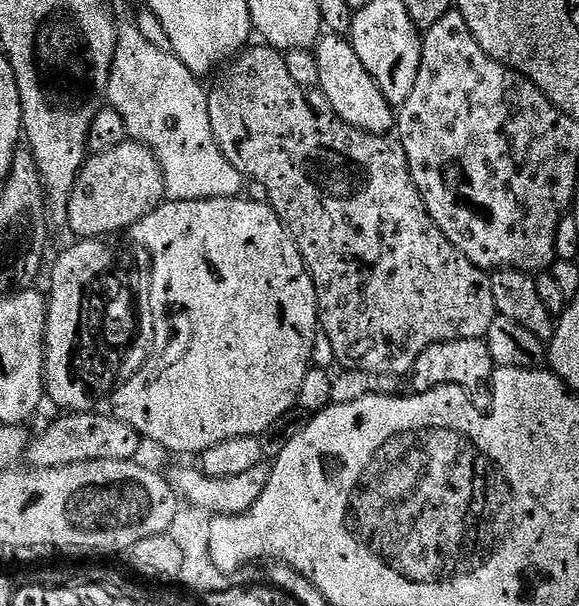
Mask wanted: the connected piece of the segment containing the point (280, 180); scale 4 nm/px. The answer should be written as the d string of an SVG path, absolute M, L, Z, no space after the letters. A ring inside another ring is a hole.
M268 45L244 48L232 61L220 68L217 80L213 88L208 88L209 116L211 117L211 133L215 133L215 141L235 165L235 169L242 176L257 179L259 186L265 190L264 198L267 200L273 212L278 215L289 231L290 237L295 241L299 253L305 262L305 268L309 270L309 276L313 278L315 293L317 294L317 322L323 339L329 342L335 358L341 362L340 366L346 371L366 371L367 373L391 373L392 375L408 376L413 369L413 362L423 352L436 343L446 343L452 339L479 339L484 340L485 333L491 321L497 315L497 306L491 297L489 275L460 251L443 232L435 225L435 221L427 213L425 202L421 200L419 189L409 172L407 155L403 153L403 145L400 139L392 134L376 135L367 133L363 129L355 129L347 125L331 109L327 97L319 89L301 87L292 79L287 69L287 61L282 52Z

